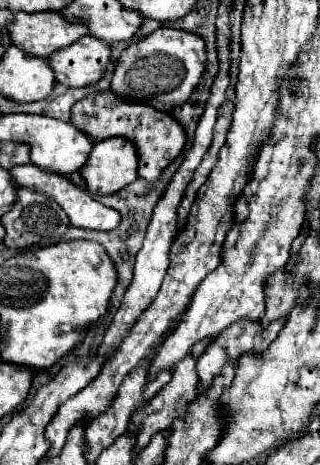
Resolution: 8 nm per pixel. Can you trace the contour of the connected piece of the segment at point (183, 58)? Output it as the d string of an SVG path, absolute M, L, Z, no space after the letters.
M163 26L121 52L111 78L111 92L127 100L153 106L155 110L171 112L175 106L187 102L193 88L199 84L205 60L207 52L201 36Z

